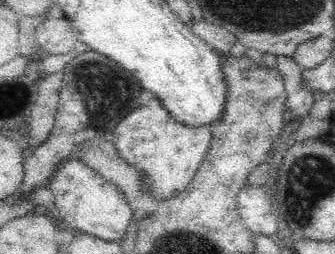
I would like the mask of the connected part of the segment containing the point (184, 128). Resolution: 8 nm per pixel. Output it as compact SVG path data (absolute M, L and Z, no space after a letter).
M158 98L131 111L112 130L112 141L118 154L144 176L144 188L154 198L172 197L194 179L212 143L210 125L192 127L178 122L164 109Z

